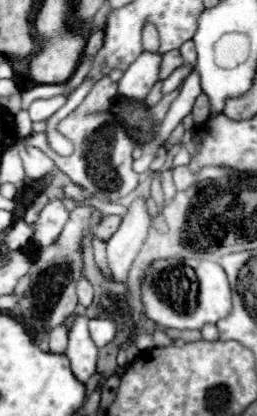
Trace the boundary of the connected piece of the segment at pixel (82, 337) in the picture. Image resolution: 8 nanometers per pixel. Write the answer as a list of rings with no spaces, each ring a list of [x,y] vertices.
[[[76,316],[74,324],[70,326],[70,340],[68,340],[68,350],[66,356],[70,358],[72,372],[74,376],[86,384],[90,376],[96,372],[96,358],[98,358],[98,348],[90,338],[88,332],[88,318],[86,316]]]

